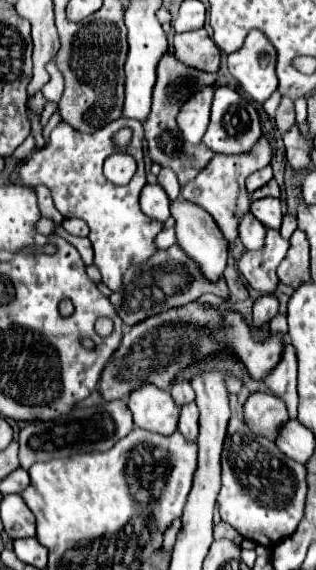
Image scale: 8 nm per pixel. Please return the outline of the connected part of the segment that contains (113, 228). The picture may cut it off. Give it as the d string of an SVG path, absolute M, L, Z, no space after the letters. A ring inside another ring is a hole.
M120 117L96 133L80 133L72 129L72 125L60 121L52 129L48 145L34 151L20 165L20 181L24 187L34 189L38 185L46 185L52 193L56 209L64 217L78 217L88 223L90 227L88 239L92 241L92 247L94 247L94 265L102 273L102 283L106 283L112 291L120 289L122 275L130 265L152 257L152 253L156 251L154 237L162 231L162 223L152 221L150 217L144 217L138 205L140 191L146 185L142 139L144 139L142 123L128 117ZM122 127L134 129L132 143L124 147L122 151L126 151L128 155L136 159L138 169L128 185L114 185L112 181L104 177L102 165L108 155L118 151L118 147L112 143L110 137Z

